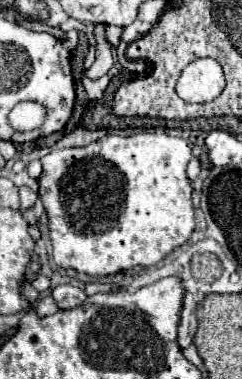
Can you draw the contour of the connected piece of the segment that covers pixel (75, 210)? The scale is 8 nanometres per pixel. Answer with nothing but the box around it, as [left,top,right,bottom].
[39,129,195,275]

